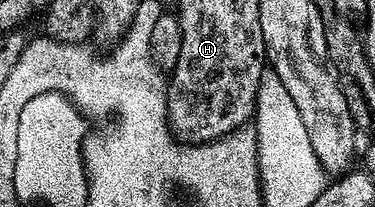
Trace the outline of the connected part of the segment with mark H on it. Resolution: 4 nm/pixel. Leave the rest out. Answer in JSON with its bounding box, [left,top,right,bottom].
[166,19,266,143]

